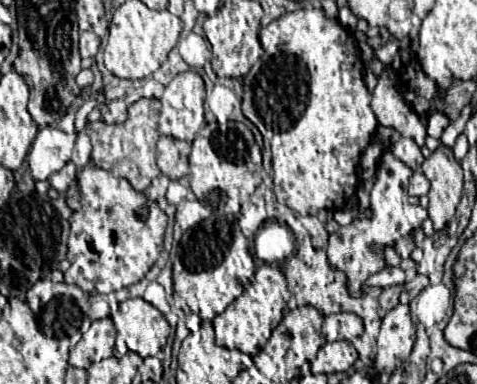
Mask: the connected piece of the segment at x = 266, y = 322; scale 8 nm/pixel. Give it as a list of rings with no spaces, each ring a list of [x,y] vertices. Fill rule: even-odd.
[[[247,282],[243,294],[231,302],[225,312],[217,314],[213,318],[213,328],[215,328],[215,342],[217,346],[225,346],[225,348],[237,348],[245,354],[257,354],[269,340],[273,328],[281,322],[283,318],[283,308],[287,306],[287,298],[289,292],[283,286],[277,286],[277,282]]]

